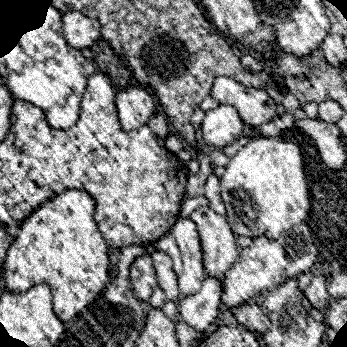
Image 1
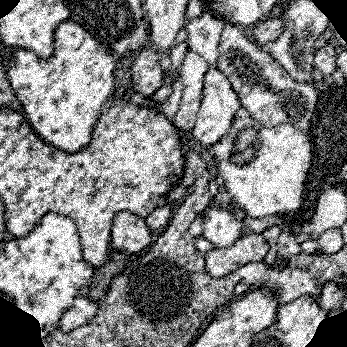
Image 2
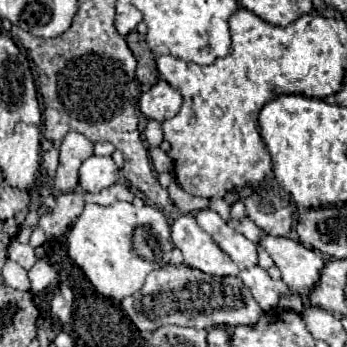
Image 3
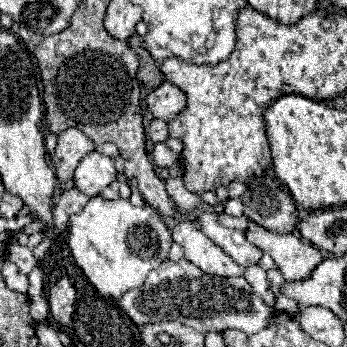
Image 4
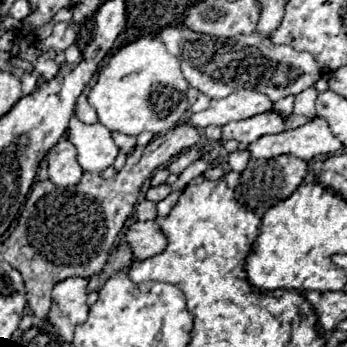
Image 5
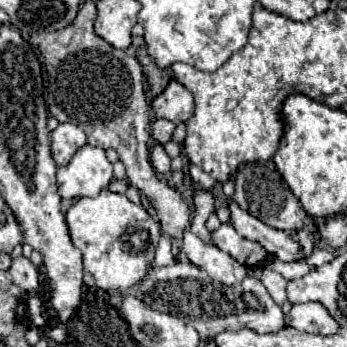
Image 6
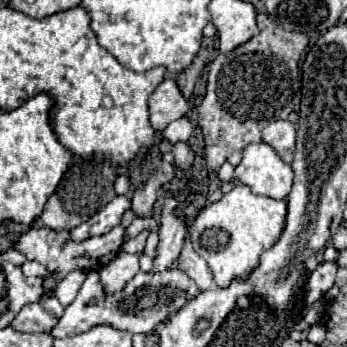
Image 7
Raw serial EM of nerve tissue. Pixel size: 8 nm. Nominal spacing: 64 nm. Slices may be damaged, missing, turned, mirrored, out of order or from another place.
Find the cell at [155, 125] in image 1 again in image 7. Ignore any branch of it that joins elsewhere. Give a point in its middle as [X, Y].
[179, 131]

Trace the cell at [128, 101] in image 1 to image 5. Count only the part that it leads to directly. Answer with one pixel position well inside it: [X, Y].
[146, 239]

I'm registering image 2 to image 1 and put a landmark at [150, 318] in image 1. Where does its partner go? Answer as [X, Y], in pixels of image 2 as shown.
[157, 28]

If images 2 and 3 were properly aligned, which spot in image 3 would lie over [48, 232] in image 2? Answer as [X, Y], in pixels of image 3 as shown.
[210, 40]

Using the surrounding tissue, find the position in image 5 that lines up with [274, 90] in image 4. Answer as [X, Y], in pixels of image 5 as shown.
[239, 286]

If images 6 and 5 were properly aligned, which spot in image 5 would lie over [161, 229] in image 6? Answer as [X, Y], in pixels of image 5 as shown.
[179, 117]

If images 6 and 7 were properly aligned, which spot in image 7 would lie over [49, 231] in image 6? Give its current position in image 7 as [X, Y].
[297, 231]

